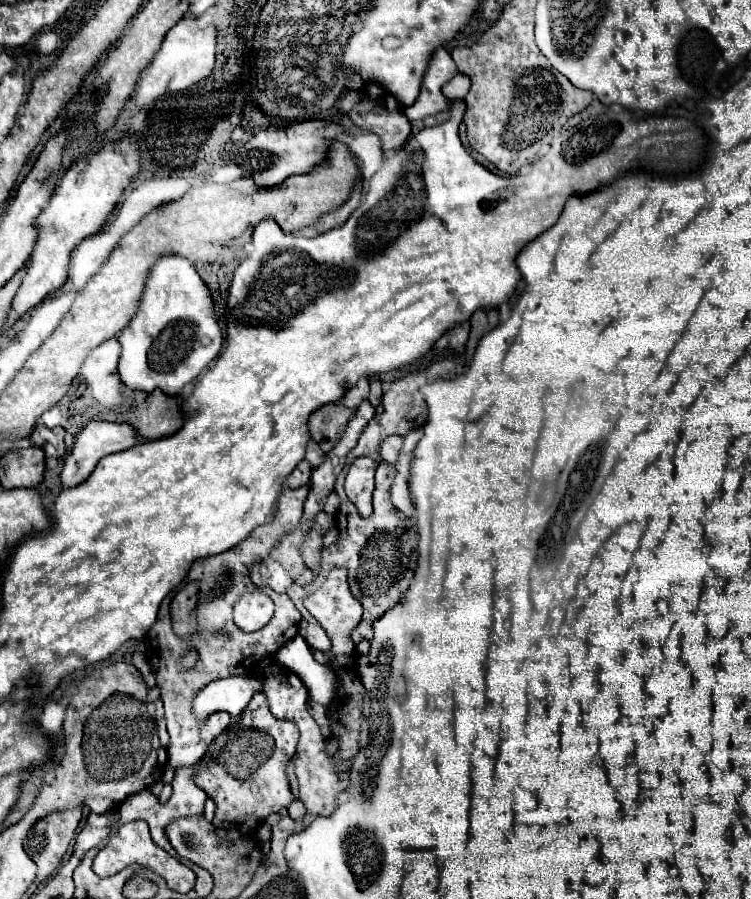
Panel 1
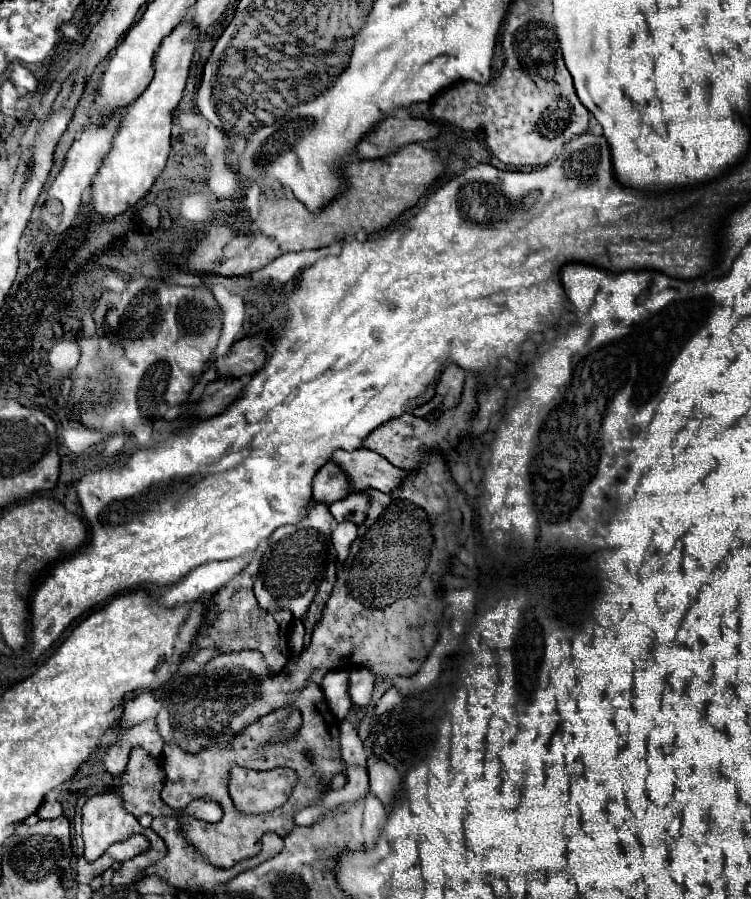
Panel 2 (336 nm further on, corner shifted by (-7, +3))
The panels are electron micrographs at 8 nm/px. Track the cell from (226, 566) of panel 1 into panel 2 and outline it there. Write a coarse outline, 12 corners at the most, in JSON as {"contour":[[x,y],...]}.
{"contour":[[254,560],[212,598],[226,622],[210,622],[198,642],[218,654],[260,650],[278,672],[292,652],[280,624],[264,614],[252,586]]}

